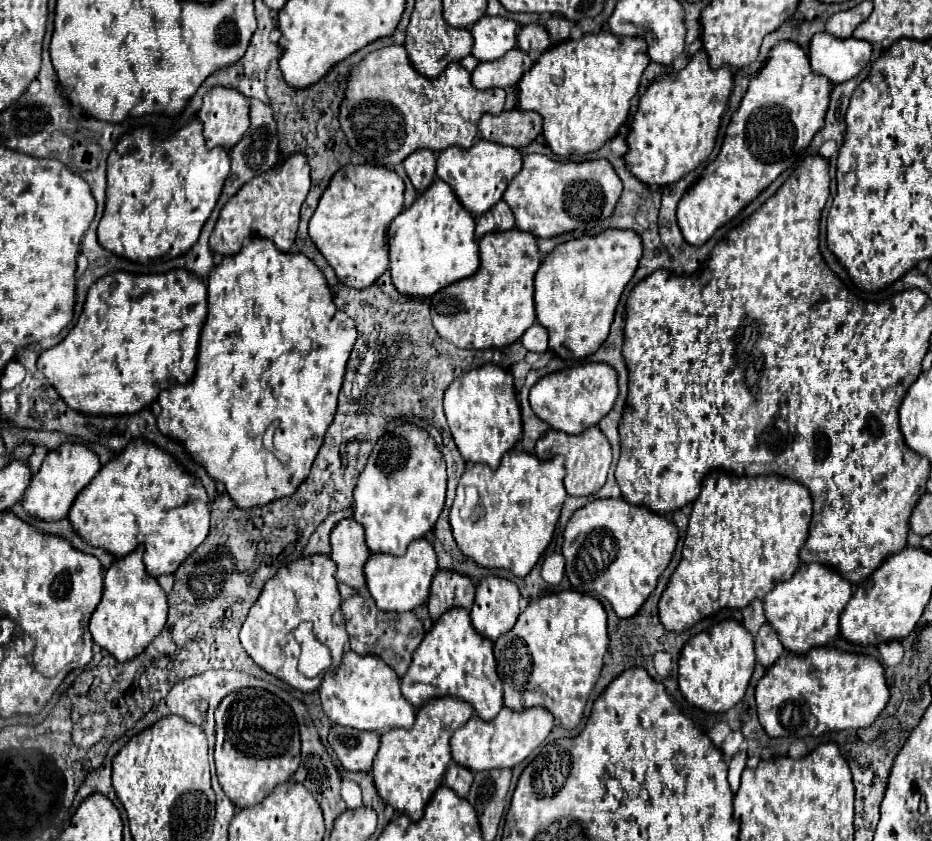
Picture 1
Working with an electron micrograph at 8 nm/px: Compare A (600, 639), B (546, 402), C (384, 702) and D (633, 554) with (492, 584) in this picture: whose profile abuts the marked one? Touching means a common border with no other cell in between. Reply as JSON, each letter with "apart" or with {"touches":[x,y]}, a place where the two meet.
{"A":{"touches":[512,627]},"B":"apart","C":"apart","D":"apart"}

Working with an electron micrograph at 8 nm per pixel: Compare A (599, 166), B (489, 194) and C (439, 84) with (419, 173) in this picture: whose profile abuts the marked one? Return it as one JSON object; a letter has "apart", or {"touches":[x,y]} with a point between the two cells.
{"A":"apart","B":{"touches":[435,166]},"C":{"touches":[420,149]}}

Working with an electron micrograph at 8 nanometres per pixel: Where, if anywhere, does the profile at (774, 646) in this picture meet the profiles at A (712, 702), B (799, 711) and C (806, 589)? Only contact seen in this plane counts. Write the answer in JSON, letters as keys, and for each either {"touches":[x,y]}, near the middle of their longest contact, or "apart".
{"A":{"touches":[754,649]},"B":{"touches":[777,660]},"C":{"touches":[777,635]}}

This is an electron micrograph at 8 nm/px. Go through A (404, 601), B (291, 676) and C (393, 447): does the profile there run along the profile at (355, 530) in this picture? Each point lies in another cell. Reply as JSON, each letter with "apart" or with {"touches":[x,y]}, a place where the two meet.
{"A":{"touches":[364,572]},"B":{"touches":[336,567]},"C":{"touches":[364,533]}}

